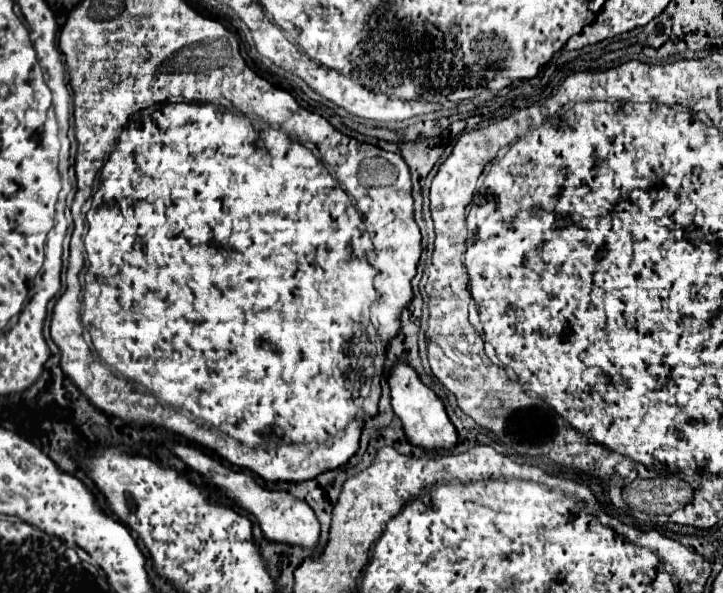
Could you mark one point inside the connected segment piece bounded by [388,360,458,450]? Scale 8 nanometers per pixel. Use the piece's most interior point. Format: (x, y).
(426, 424)

